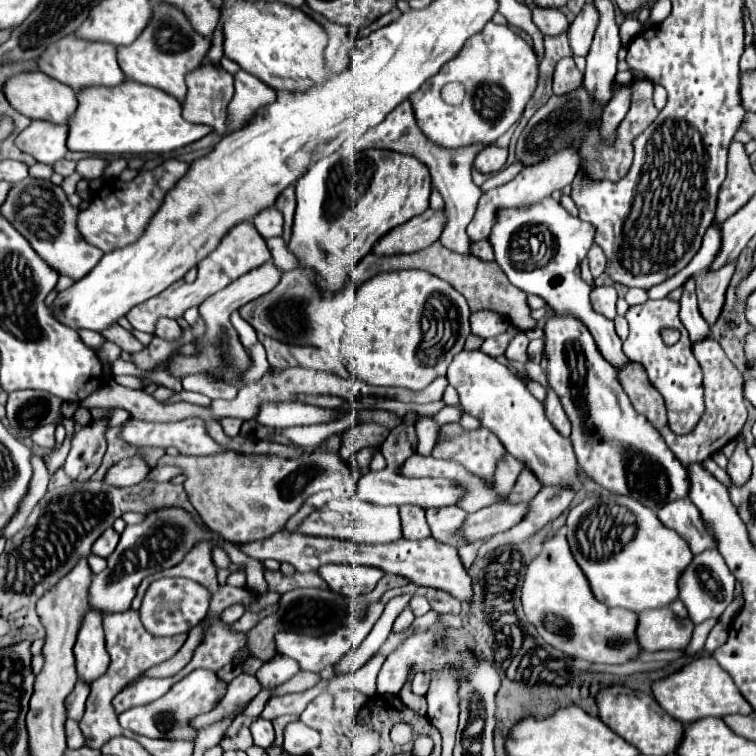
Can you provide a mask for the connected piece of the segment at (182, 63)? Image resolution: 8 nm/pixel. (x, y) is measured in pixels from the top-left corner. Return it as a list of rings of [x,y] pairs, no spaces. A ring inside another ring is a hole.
[[[155,3],[155,17],[151,25],[147,25],[147,29],[141,33],[139,41],[135,41],[135,45],[119,47],[117,53],[119,53],[119,65],[129,79],[157,87],[173,95],[177,101],[185,101],[187,95],[185,75],[203,65],[209,49],[211,39],[199,35],[189,25],[179,7],[167,3]]]

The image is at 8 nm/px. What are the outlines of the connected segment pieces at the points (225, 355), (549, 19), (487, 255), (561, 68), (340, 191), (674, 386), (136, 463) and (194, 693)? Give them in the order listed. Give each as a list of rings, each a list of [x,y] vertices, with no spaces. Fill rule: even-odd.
[[[269,261],[265,263],[263,267],[257,267],[249,273],[245,273],[243,277],[239,277],[237,281],[233,281],[231,285],[227,285],[225,289],[217,291],[215,295],[211,295],[207,301],[203,301],[203,305],[199,305],[199,313],[201,317],[205,319],[207,323],[207,333],[205,337],[199,341],[201,345],[201,353],[197,357],[185,357],[185,355],[175,355],[169,363],[169,371],[177,377],[185,377],[185,375],[191,375],[191,373],[199,373],[199,371],[205,371],[205,373],[211,373],[215,375],[217,379],[223,379],[223,381],[235,381],[237,373],[241,373],[243,369],[249,367],[249,355],[247,351],[243,349],[243,345],[239,343],[239,337],[237,337],[237,331],[233,329],[233,325],[229,325],[229,317],[233,311],[237,311],[239,307],[243,307],[245,303],[265,295],[267,291],[271,291],[271,287],[275,287],[281,279],[281,271]]]
[[[533,7],[533,23],[539,27],[541,33],[545,35],[557,35],[567,31],[569,21],[559,9],[549,9],[549,7]]]
[[[484,242],[483,245],[484,248],[478,247],[477,244],[471,245],[471,253],[472,255],[475,255],[482,259],[483,261],[492,261],[494,260],[494,253],[492,246],[488,242]]]
[[[563,57],[557,67],[555,67],[555,75],[553,75],[553,93],[569,93],[571,89],[577,89],[583,83],[583,75],[579,73],[579,69],[575,67],[573,57]]]
[[[365,149],[347,163],[333,157],[321,159],[295,183],[295,193],[297,211],[289,241],[291,251],[305,267],[319,273],[321,289],[329,295],[337,293],[342,307],[340,289],[355,263],[389,229],[429,209],[431,173],[417,157],[389,149]]]
[[[669,299],[647,301],[643,305],[629,307],[625,313],[625,319],[629,324],[629,335],[623,341],[623,353],[629,359],[645,365],[651,383],[657,387],[657,391],[665,399],[669,429],[675,431],[677,435],[687,435],[697,427],[697,423],[705,411],[703,371],[691,351],[689,333],[683,327],[683,323],[679,321],[677,313],[679,313],[679,303],[673,303]],[[661,329],[677,329],[681,333],[681,339],[675,345],[665,345],[663,337],[661,337]]]
[[[131,457],[115,463],[103,477],[103,483],[111,487],[129,487],[143,481],[149,473],[147,463],[141,457]]]
[[[195,669],[185,679],[175,683],[175,687],[169,689],[163,697],[159,697],[147,705],[139,705],[139,707],[131,707],[131,709],[123,711],[119,715],[119,723],[125,729],[131,729],[131,731],[145,735],[145,737],[195,741],[197,729],[191,727],[191,719],[215,709],[217,703],[225,697],[225,693],[227,693],[227,681],[219,679],[219,675],[209,669]]]

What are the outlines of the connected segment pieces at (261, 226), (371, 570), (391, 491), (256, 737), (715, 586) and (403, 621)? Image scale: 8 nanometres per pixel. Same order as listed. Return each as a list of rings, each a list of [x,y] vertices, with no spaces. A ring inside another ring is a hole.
[[[263,209],[255,219],[253,219],[255,229],[259,231],[259,235],[263,239],[271,239],[271,237],[281,237],[283,235],[283,215],[275,209]]]
[[[331,563],[319,567],[319,577],[327,581],[327,585],[341,595],[359,597],[375,589],[377,581],[385,575],[379,567],[369,565],[349,565],[349,563]]]
[[[391,469],[383,471],[369,471],[361,475],[359,485],[357,485],[357,499],[373,503],[373,505],[403,505],[403,503],[415,503],[421,505],[423,509],[427,507],[445,507],[445,505],[455,505],[457,499],[461,497],[461,487],[455,485],[455,481],[447,479],[409,479],[401,477]]]
[[[257,717],[251,725],[251,735],[253,735],[253,741],[255,745],[267,749],[273,741],[275,741],[275,729],[273,729],[273,723],[263,719],[263,717]]]
[[[707,551],[707,553],[695,555],[691,561],[691,567],[687,567],[685,573],[681,575],[679,599],[685,603],[693,623],[703,623],[705,619],[711,619],[711,617],[717,619],[723,615],[723,611],[733,599],[733,589],[735,589],[735,577],[727,569],[723,557],[717,551]]]
[[[407,607],[399,617],[397,617],[397,621],[395,621],[395,625],[393,625],[393,633],[403,633],[403,631],[407,631],[409,627],[411,627],[411,623],[413,623],[413,611]]]

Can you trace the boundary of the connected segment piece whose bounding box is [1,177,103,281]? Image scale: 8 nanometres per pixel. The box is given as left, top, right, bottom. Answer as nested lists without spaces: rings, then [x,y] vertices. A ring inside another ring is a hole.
[[[27,177],[19,183],[13,183],[11,193],[7,195],[7,201],[1,209],[3,215],[11,219],[11,225],[15,225],[19,233],[23,233],[23,237],[31,243],[31,247],[41,255],[41,259],[49,267],[73,277],[75,281],[85,277],[87,271],[93,269],[103,257],[99,249],[93,249],[89,243],[83,241],[79,231],[75,229],[75,217],[79,209],[73,207],[67,201],[67,195],[51,181]]]

